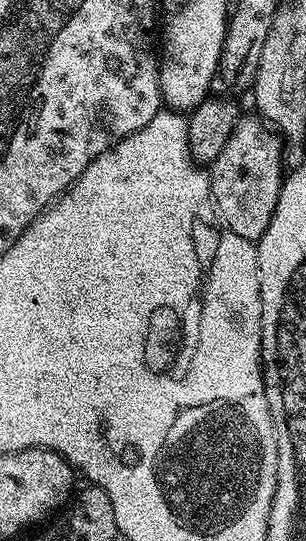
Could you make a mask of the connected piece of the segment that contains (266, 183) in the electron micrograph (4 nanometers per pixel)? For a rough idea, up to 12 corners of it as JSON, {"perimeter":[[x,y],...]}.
{"perimeter":[[237,123],[210,168],[227,231],[263,236],[282,187],[276,145]]}

